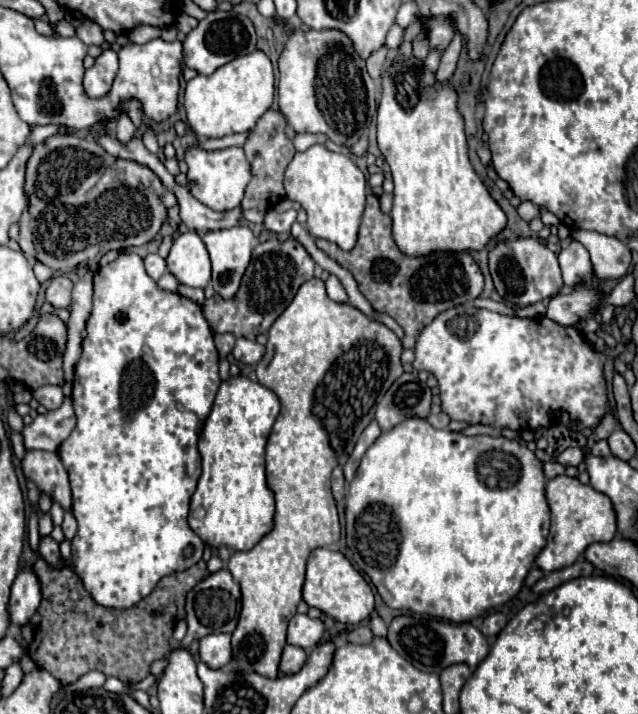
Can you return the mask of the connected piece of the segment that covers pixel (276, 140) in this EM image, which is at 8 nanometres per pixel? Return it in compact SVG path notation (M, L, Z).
M268 110L258 120L256 128L252 130L250 138L244 144L244 152L246 152L246 158L248 158L248 164L250 164L250 172L252 172L252 180L250 180L250 184L246 188L246 196L242 200L244 210L250 210L250 208L270 210L284 198L284 186L282 186L284 170L296 154L290 138L284 136L284 126L286 126L284 116L280 112Z

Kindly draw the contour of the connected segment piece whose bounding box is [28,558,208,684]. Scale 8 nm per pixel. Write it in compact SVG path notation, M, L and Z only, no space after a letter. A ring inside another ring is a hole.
M38 558L32 566L32 572L36 574L42 590L42 602L38 608L42 622L34 642L28 646L28 654L38 668L48 670L62 684L72 684L90 670L116 676L128 684L138 684L144 680L148 676L150 664L164 658L170 648L174 624L176 620L184 618L186 594L204 576L208 576L206 562L198 562L184 572L172 572L164 576L156 588L134 608L114 610L98 606L68 566L56 570Z

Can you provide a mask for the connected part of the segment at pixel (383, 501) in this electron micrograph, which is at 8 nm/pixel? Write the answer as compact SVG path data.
M412 418L404 424L392 428L392 432L382 432L380 438L366 450L358 472L348 488L346 500L346 544L350 548L352 560L356 566L370 578L376 586L382 600L394 610L410 610L416 614L428 614L436 618L444 618L448 622L470 622L478 616L484 616L488 610L506 604L514 598L534 562L538 552L544 548L550 528L550 512L544 500L544 472L542 462L536 458L532 450L526 446L508 440L508 438L490 438L490 436L462 436L452 430L432 428L426 420Z

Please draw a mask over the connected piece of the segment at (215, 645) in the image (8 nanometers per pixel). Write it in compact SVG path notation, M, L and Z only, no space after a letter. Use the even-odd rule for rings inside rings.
M212 634L200 640L200 658L210 668L226 666L232 660L232 636L230 634Z

